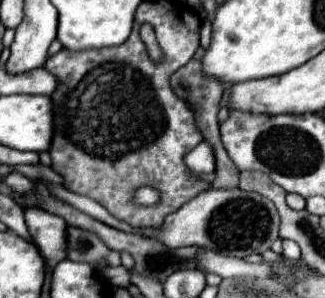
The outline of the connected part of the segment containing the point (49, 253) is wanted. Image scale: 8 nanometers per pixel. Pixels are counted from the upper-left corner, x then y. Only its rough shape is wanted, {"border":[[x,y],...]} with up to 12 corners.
{"border":[[25,210],[29,234],[53,270],[67,258],[67,224],[45,210]]}

